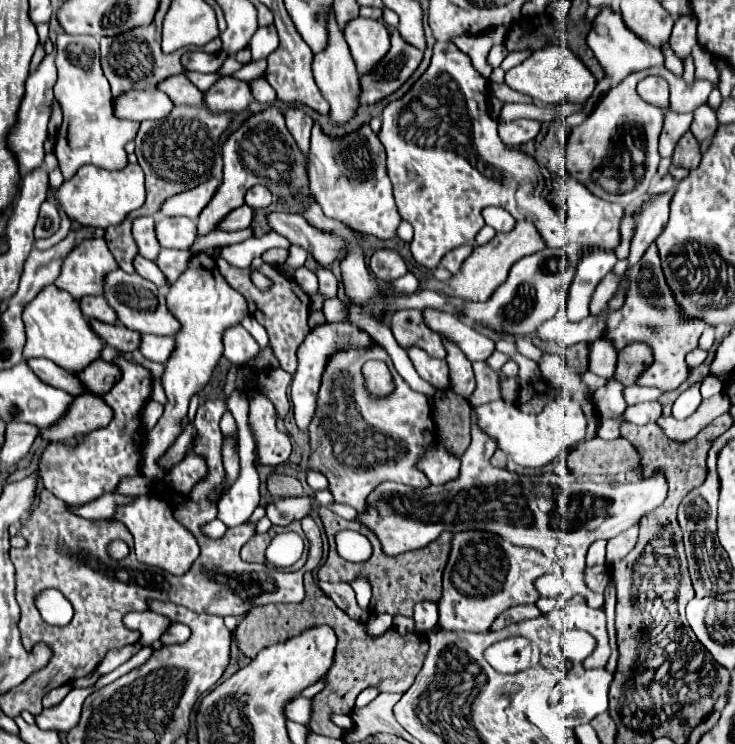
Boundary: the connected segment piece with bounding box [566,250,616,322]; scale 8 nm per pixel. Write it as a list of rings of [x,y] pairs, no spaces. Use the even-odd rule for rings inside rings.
[[[590,250],[590,252],[586,252],[586,258],[580,260],[576,278],[572,282],[570,300],[566,306],[566,314],[572,322],[578,322],[590,314],[590,308],[588,308],[590,298],[592,298],[596,286],[600,284],[600,280],[614,268],[614,264],[616,264],[614,252],[606,252],[606,250],[602,250],[602,252]]]

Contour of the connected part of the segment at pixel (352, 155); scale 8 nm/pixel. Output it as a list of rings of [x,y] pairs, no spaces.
[[[316,124],[312,128],[308,178],[312,196],[328,218],[382,240],[396,236],[400,214],[394,204],[392,184],[386,172],[386,152],[368,124],[342,140],[328,138]]]

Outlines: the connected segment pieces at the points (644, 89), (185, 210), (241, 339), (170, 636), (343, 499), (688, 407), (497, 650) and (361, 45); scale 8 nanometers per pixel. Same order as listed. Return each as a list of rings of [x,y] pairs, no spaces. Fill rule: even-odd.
[[[648,76],[638,82],[638,94],[656,106],[666,106],[668,104],[668,84],[660,76]]]
[[[210,178],[210,180],[202,182],[200,186],[184,192],[184,194],[176,194],[176,196],[168,198],[160,212],[164,216],[188,216],[192,220],[198,220],[198,214],[212,200],[219,185],[220,180]]]
[[[232,326],[224,332],[224,356],[236,364],[246,366],[250,364],[260,352],[258,342],[246,332],[244,326]]]
[[[172,624],[160,640],[162,640],[162,644],[182,644],[188,638],[190,638],[188,626],[184,626],[184,624]]]
[[[372,344],[370,348],[360,348],[360,350],[344,350],[336,356],[332,356],[332,360],[328,362],[324,376],[322,376],[322,386],[318,392],[318,408],[316,408],[316,416],[312,418],[310,424],[310,466],[320,470],[328,482],[330,482],[330,492],[334,494],[334,500],[338,504],[348,504],[352,508],[356,508],[360,514],[366,508],[366,498],[368,494],[380,484],[380,482],[400,482],[400,484],[408,484],[412,488],[424,488],[430,486],[428,478],[422,474],[422,470],[418,470],[418,460],[422,458],[422,454],[426,452],[426,446],[434,446],[438,444],[438,434],[436,434],[436,424],[432,420],[432,412],[430,412],[430,404],[428,398],[420,392],[414,392],[404,378],[396,372],[390,356],[386,354],[386,350],[378,344]],[[366,360],[382,360],[386,362],[386,366],[390,368],[392,376],[394,376],[394,384],[396,390],[382,400],[372,400],[368,396],[368,392],[364,390],[364,378],[362,378],[362,364]]]
[[[702,382],[692,384],[684,394],[678,396],[678,400],[674,402],[674,408],[672,408],[674,418],[684,420],[684,418],[688,418],[700,406],[700,384]]]
[[[522,636],[500,640],[484,650],[484,658],[488,660],[488,664],[504,674],[516,674],[526,670],[530,666],[530,654],[532,644]]]
[[[358,16],[356,20],[348,22],[344,36],[360,76],[372,74],[376,62],[380,62],[380,58],[384,58],[384,54],[390,50],[390,34],[380,20]]]

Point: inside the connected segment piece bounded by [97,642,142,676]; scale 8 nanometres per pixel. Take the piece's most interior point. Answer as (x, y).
(114, 658)

